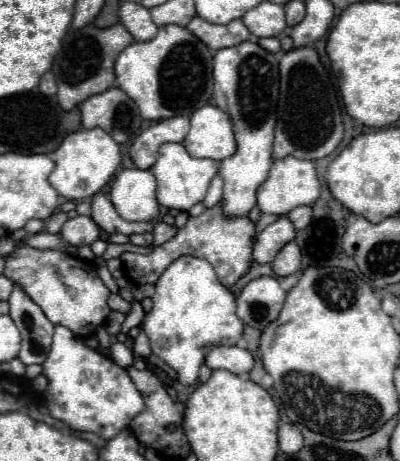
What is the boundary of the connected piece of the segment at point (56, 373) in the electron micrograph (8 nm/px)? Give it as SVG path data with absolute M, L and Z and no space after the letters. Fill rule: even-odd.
M63 325L55 327L49 357L43 363L43 375L49 381L43 393L47 411L75 433L97 433L109 441L143 411L143 397L139 397L131 377L127 377L127 369L113 363L99 349L87 347Z

